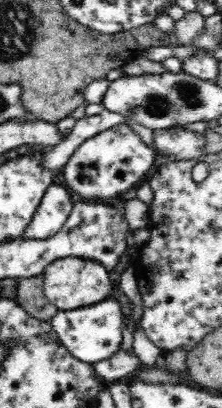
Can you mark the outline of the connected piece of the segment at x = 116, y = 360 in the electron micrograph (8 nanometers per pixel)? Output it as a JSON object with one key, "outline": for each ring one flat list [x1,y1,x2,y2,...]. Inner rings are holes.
{"outline":[[122,347,111,355,107,360,100,360,93,364,95,367,95,375,106,384,125,380,127,374,135,372,142,362,137,353,132,349,130,352,124,350]]}

